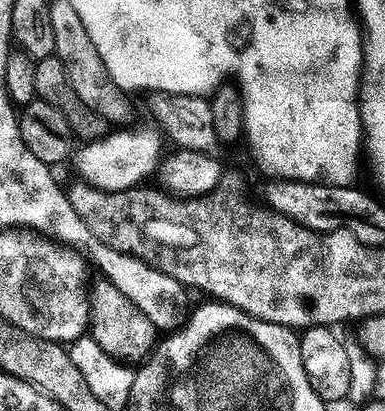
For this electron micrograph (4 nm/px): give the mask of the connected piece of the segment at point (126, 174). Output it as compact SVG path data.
M122 127L117 131L107 132L99 141L83 144L73 154L72 162L78 168L83 182L91 185L93 189L104 191L124 191L141 186L146 176L153 174L160 164L163 156L163 138L157 128L134 129L135 127Z

